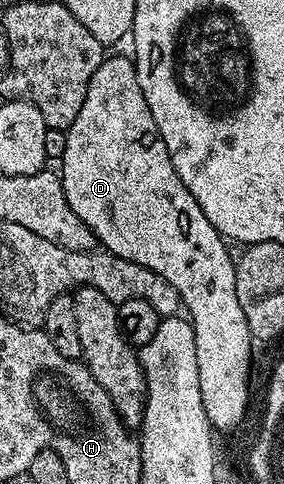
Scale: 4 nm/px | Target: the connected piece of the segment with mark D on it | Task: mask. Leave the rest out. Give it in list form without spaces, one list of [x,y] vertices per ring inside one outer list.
[[[105,55],[104,62],[94,70],[94,78],[90,78],[86,102],[82,102],[78,118],[66,129],[66,154],[62,161],[66,202],[70,202],[70,210],[86,222],[103,251],[138,262],[138,266],[146,266],[146,270],[154,270],[154,274],[166,278],[166,282],[178,290],[183,311],[188,311],[187,319],[196,332],[199,382],[206,418],[216,430],[241,427],[250,391],[248,371],[252,368],[254,339],[235,290],[234,256],[228,253],[229,245],[220,232],[214,230],[210,218],[202,214],[202,206],[194,202],[194,194],[182,186],[182,178],[178,178],[166,142],[162,142],[150,114],[150,106],[146,106],[146,98],[142,98],[135,63],[124,56]]]

